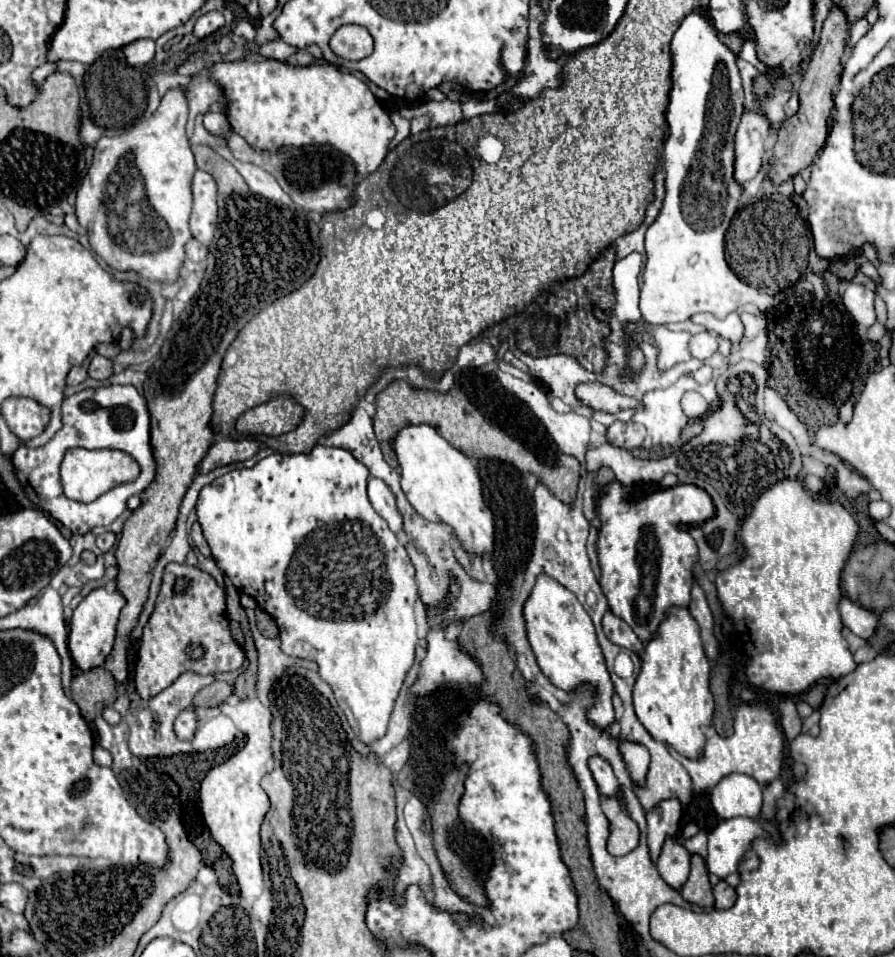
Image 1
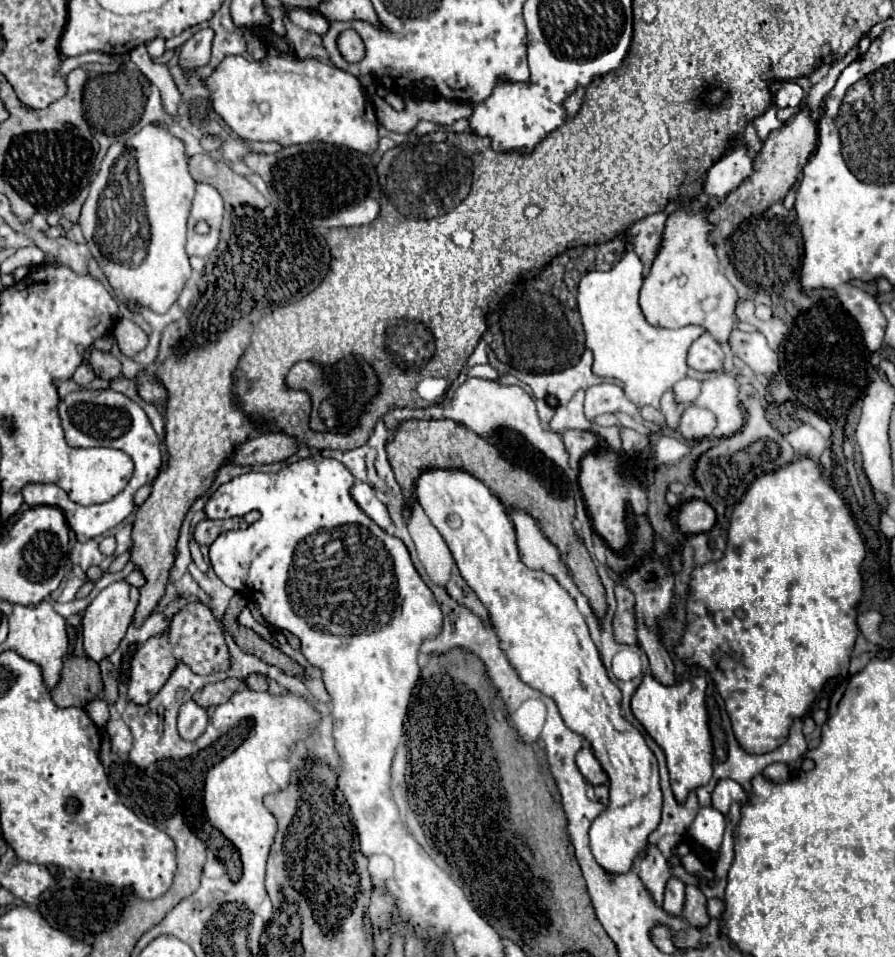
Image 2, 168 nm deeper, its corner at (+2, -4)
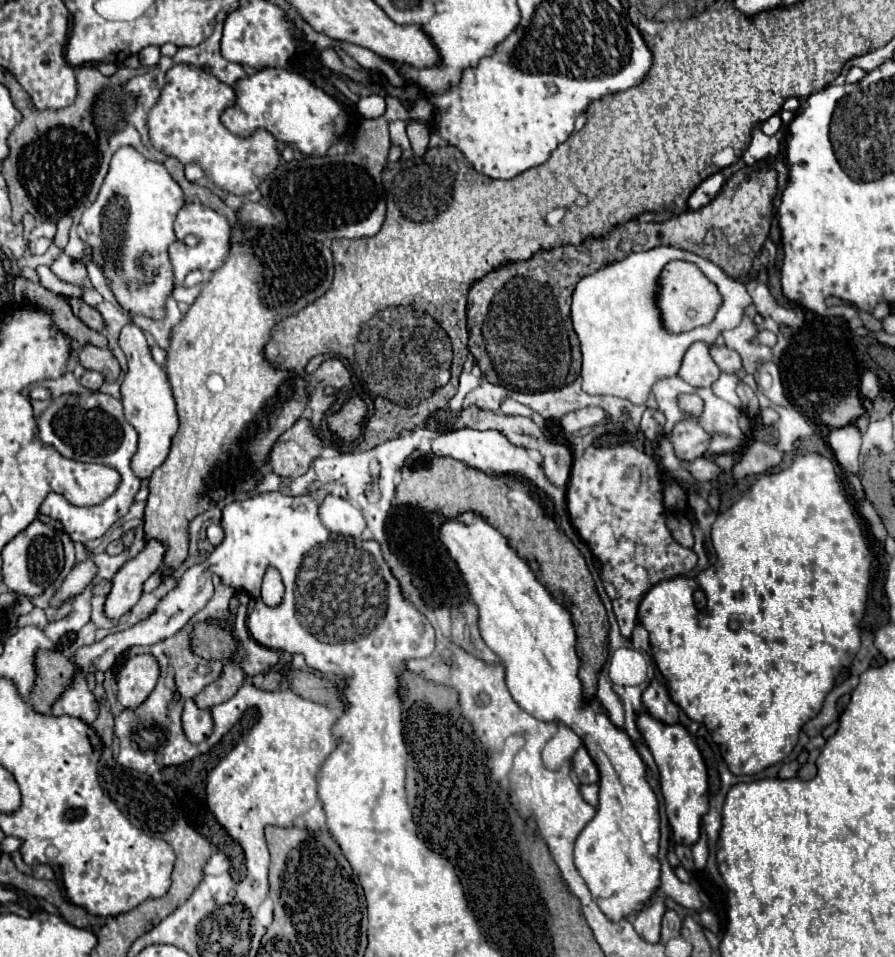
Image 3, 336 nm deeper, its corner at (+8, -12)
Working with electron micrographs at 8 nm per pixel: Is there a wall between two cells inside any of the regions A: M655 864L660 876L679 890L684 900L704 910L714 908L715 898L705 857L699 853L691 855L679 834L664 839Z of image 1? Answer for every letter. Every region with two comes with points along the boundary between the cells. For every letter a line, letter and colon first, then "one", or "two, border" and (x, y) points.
A: two, border (691, 855), (690, 869), (679, 891)

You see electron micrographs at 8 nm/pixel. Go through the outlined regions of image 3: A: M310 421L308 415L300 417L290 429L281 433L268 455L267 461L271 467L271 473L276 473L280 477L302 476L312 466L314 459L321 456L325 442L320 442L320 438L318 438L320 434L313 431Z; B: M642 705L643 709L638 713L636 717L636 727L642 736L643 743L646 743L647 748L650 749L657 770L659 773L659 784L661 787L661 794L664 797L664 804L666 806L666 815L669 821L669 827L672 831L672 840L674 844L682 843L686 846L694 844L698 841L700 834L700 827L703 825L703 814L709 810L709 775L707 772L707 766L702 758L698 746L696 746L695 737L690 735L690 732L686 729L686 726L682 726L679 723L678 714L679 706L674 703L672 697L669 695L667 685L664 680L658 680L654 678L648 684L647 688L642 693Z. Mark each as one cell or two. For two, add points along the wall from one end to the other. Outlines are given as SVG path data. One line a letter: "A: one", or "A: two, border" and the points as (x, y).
A: one
B: two, border (643, 709), (646, 709), (661, 721), (678, 723)

